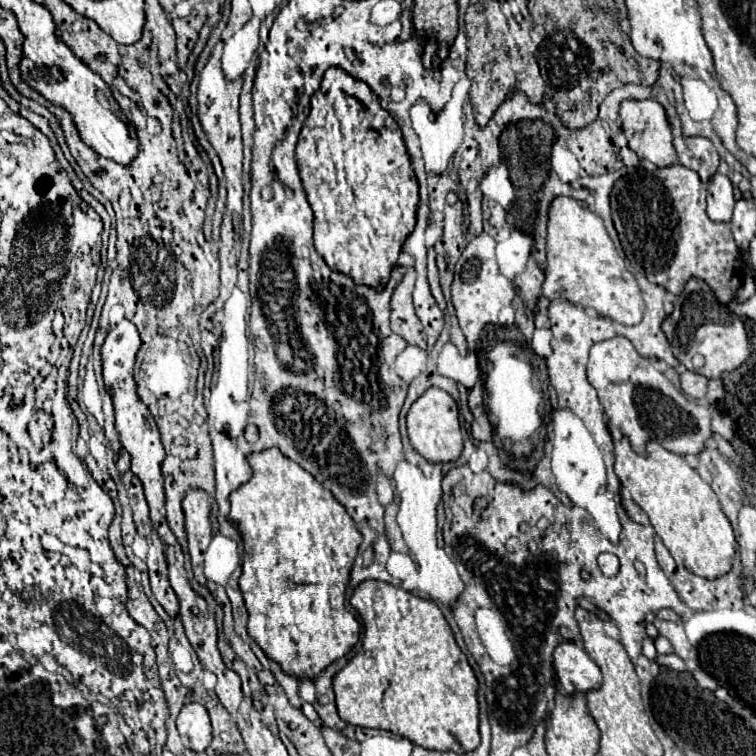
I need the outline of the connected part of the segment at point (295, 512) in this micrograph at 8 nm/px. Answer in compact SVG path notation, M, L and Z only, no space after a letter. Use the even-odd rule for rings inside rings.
M279 448L251 452L247 462L253 472L251 480L229 496L229 522L237 524L245 550L239 588L249 612L247 628L263 652L277 660L287 674L313 678L333 660L345 656L359 640L359 622L345 610L345 586L361 534L333 492L323 488L295 460L283 456Z

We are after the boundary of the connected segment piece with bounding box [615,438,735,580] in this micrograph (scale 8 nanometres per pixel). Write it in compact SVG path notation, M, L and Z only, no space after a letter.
M621 438L615 442L615 474L619 476L621 486L631 492L633 502L645 510L657 536L679 564L709 580L731 570L735 554L733 528L721 512L711 486L683 456L665 450L655 440L649 440L647 456L639 456L631 450L627 438Z

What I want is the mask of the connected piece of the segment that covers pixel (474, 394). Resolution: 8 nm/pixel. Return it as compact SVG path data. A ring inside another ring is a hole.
M477 382L471 390L469 390L469 408L475 410L479 404L483 404L483 384Z

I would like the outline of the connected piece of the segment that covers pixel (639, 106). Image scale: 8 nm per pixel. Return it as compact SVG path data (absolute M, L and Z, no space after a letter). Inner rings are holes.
M649 98L649 100L625 100L621 104L619 116L621 116L621 130L627 138L627 144L639 158L649 160L659 168L671 166L677 162L677 154L675 154L675 148L671 142L673 140L671 128L669 128L665 110L657 100L653 100L653 98Z

